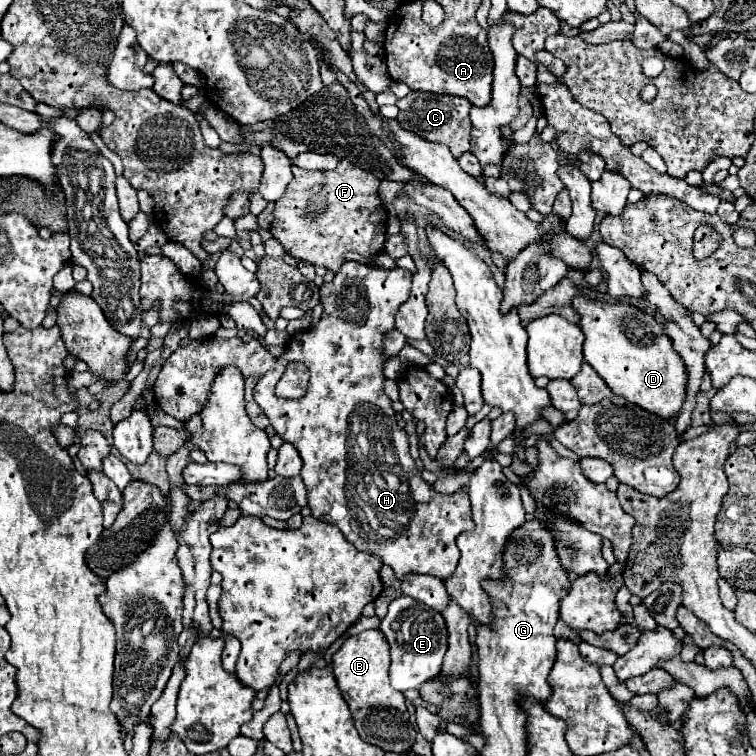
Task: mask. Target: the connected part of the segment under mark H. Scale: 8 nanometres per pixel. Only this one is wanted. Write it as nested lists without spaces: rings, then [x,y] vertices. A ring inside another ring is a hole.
[[[346,261],[340,273],[320,287],[320,301],[324,305],[320,323],[310,331],[290,337],[286,353],[278,357],[276,367],[256,383],[254,399],[276,433],[298,449],[304,463],[300,475],[308,489],[308,507],[314,519],[336,525],[356,549],[378,555],[394,569],[398,581],[410,573],[434,575],[444,581],[454,573],[460,557],[456,537],[462,531],[474,529],[470,497],[466,497],[464,487],[452,495],[438,493],[434,485],[422,479],[408,453],[408,435],[398,429],[396,411],[384,393],[384,363],[388,361],[384,355],[384,337],[396,329],[394,313],[398,313],[398,305],[410,295],[410,281],[412,273],[400,267],[390,271],[358,261]],[[290,361],[300,361],[310,371],[310,385],[302,399],[282,399],[274,395],[274,381],[282,377],[286,363]]]

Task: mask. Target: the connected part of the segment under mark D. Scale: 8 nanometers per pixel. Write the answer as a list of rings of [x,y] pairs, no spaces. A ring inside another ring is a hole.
[[[586,295],[574,297],[574,311],[580,315],[578,325],[586,337],[584,361],[594,367],[612,393],[626,397],[650,413],[672,419],[682,409],[686,397],[686,367],[660,323],[634,305],[620,301],[608,303]]]

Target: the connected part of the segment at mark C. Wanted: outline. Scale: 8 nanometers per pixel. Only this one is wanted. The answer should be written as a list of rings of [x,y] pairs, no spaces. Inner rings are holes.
[[[410,91],[404,99],[398,99],[396,105],[400,107],[398,121],[402,123],[404,129],[414,131],[416,135],[420,135],[428,141],[448,145],[456,159],[460,157],[460,153],[470,149],[470,119],[468,119],[468,113],[470,113],[472,105],[464,97]]]

